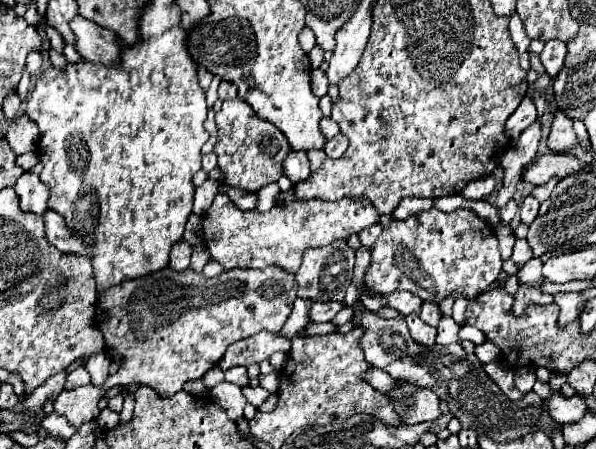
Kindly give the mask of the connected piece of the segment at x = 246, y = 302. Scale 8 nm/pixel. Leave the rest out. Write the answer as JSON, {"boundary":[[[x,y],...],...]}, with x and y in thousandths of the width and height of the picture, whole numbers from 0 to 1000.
{"boundary":[[[450,592],[443,601],[379,601],[362,619],[346,619],[342,610],[329,610],[319,597],[309,606],[295,606],[279,597],[279,606],[262,606],[258,615],[242,615],[232,624],[215,624],[211,633],[198,633],[164,664],[164,682],[181,699],[181,717],[168,731],[178,757],[178,784],[185,802],[201,811],[201,824],[178,846],[178,864],[134,860],[124,869],[104,869],[91,891],[91,918],[107,927],[121,949],[131,949],[144,935],[161,931],[161,900],[178,878],[181,864],[205,855],[242,855],[255,860],[262,873],[275,873],[275,882],[305,869],[309,851],[339,842],[346,824],[359,820],[366,802],[376,793],[379,775],[389,762],[426,748],[440,735],[466,739],[490,695],[497,668],[497,633],[493,610],[473,606],[466,592]]]}

